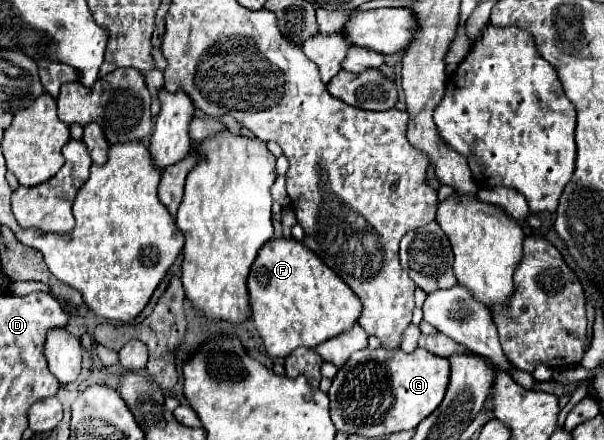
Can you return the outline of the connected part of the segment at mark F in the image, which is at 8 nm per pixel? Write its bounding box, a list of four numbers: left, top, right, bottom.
[246,237,360,357]

